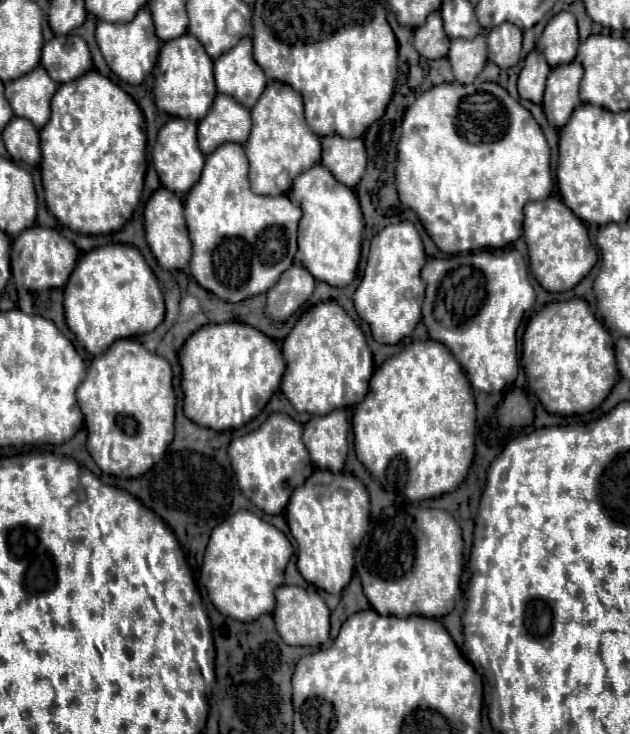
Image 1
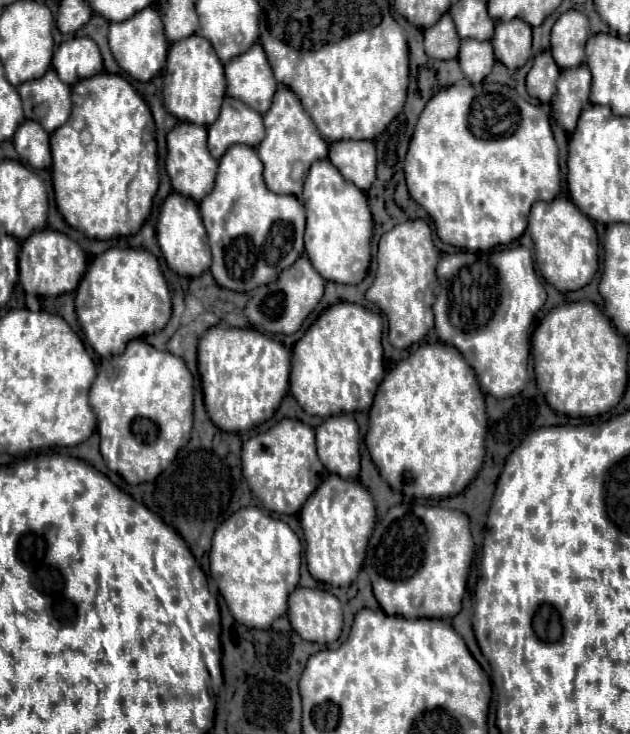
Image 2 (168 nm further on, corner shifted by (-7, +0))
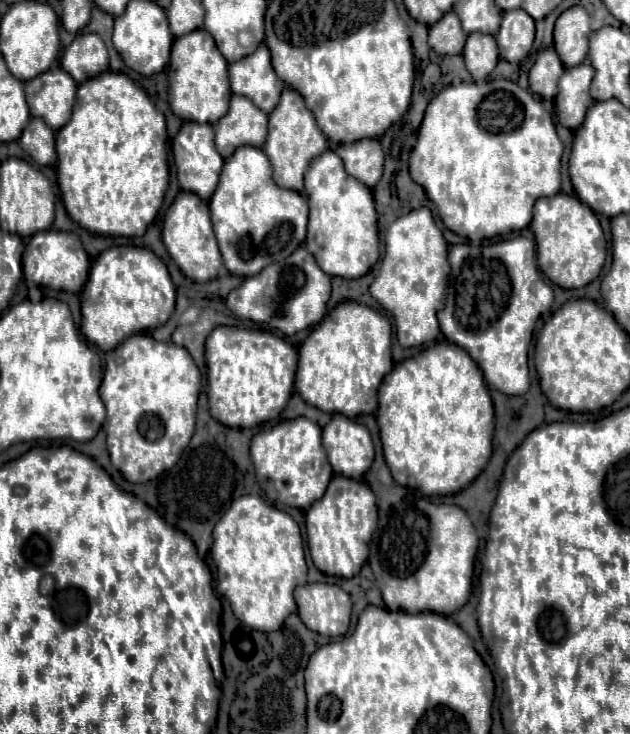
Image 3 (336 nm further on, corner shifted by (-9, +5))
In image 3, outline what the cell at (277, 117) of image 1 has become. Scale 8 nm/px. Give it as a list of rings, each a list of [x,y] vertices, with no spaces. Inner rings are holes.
[[[287,86],[281,92],[279,104],[269,114],[269,134],[267,134],[267,140],[263,146],[263,150],[269,156],[271,166],[273,166],[275,184],[281,188],[303,192],[303,176],[305,176],[311,160],[317,158],[319,154],[323,154],[327,148],[329,148],[327,138],[319,130],[311,110],[305,106],[303,96]]]

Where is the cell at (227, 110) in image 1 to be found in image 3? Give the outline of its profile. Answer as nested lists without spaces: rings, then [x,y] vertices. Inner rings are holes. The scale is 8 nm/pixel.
[[[233,94],[227,114],[213,128],[217,152],[229,158],[239,146],[263,146],[263,138],[267,136],[267,114],[249,98]]]

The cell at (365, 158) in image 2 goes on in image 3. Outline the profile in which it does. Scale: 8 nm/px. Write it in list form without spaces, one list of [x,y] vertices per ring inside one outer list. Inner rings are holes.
[[[357,140],[353,144],[337,144],[335,154],[343,160],[347,174],[373,188],[383,174],[383,150],[379,140]]]

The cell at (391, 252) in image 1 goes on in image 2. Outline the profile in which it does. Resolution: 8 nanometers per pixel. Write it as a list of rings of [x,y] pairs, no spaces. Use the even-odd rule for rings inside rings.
[[[409,219],[399,223],[379,239],[377,271],[365,297],[387,315],[389,341],[397,349],[407,349],[421,341],[433,327],[431,307],[435,303],[435,267],[439,255],[441,253],[431,239],[431,227],[423,219]]]

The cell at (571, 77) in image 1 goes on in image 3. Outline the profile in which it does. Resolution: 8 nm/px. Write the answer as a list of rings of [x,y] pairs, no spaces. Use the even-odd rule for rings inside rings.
[[[589,62],[567,68],[559,80],[559,94],[555,98],[555,114],[557,120],[575,130],[583,124],[587,108],[593,104],[589,96],[589,86],[595,76],[595,70]]]

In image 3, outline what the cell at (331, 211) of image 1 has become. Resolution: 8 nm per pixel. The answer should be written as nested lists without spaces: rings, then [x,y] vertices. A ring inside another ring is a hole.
[[[327,150],[311,162],[305,174],[309,226],[305,246],[315,254],[319,268],[329,276],[361,278],[379,258],[377,212],[371,190],[343,170],[341,158]]]

